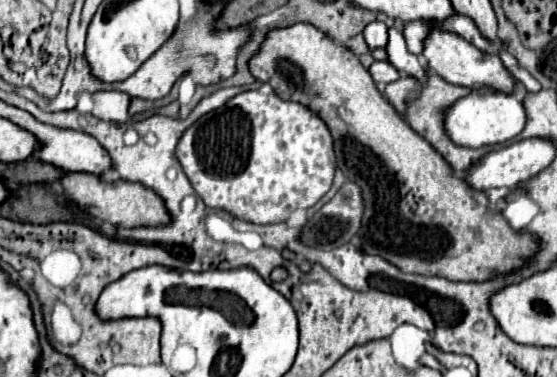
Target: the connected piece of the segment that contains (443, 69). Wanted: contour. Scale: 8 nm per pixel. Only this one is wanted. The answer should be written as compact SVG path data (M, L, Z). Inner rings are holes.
M434 20L432 30L424 38L422 54L426 56L430 70L434 70L438 76L442 76L450 84L460 84L460 86L468 86L468 88L474 84L478 84L478 86L486 84L486 86L492 86L494 90L500 90L500 92L514 90L514 78L508 74L508 70L504 68L498 54L482 54L474 44L466 42L462 36L442 30L438 20Z

